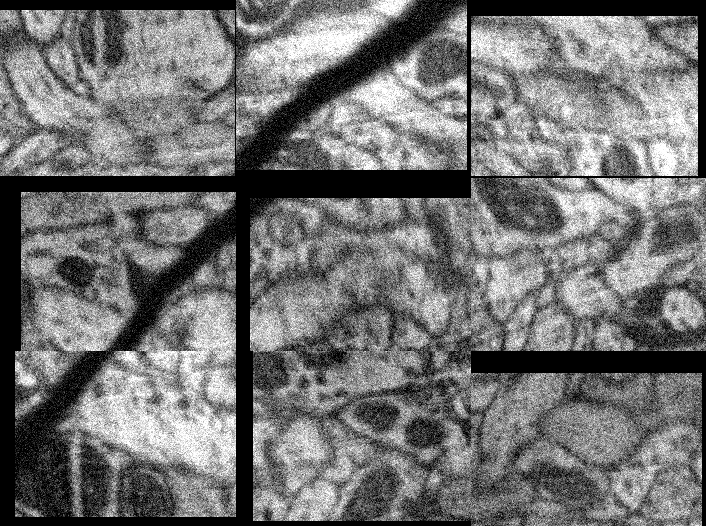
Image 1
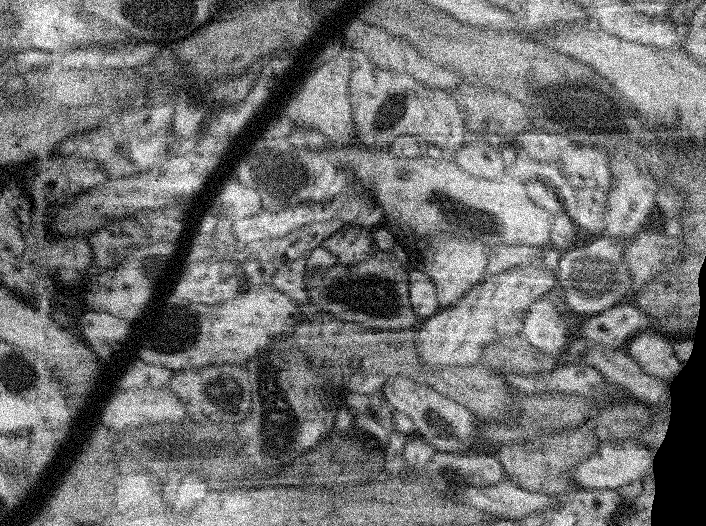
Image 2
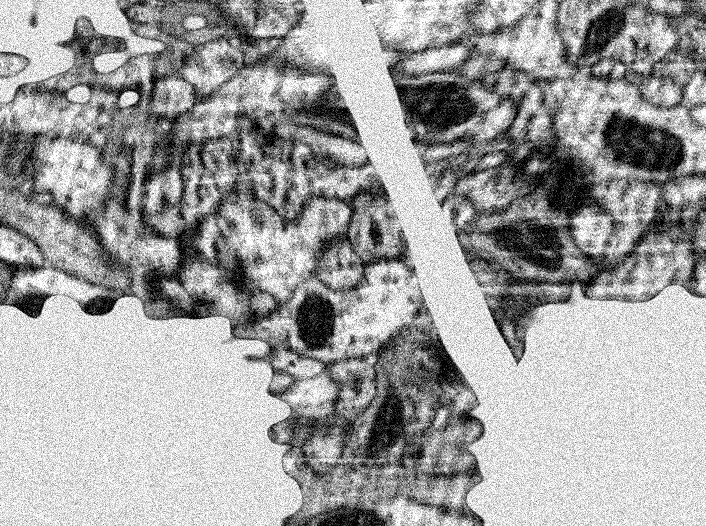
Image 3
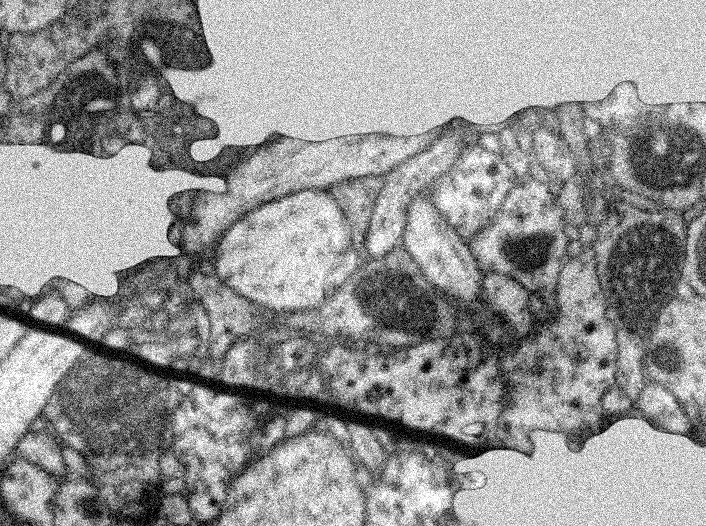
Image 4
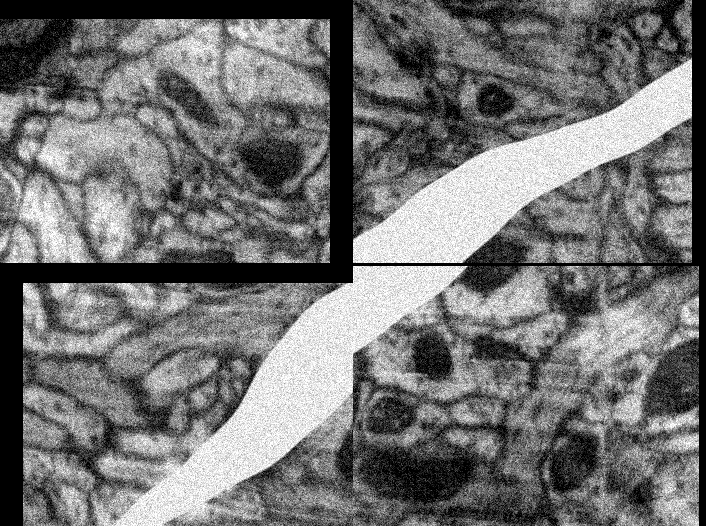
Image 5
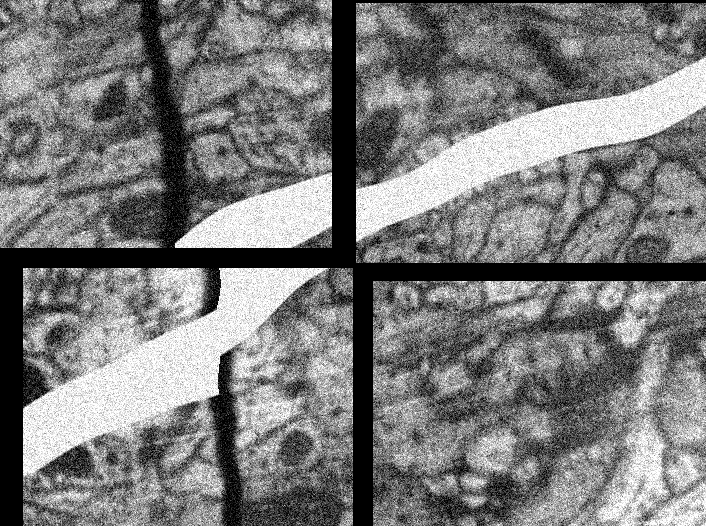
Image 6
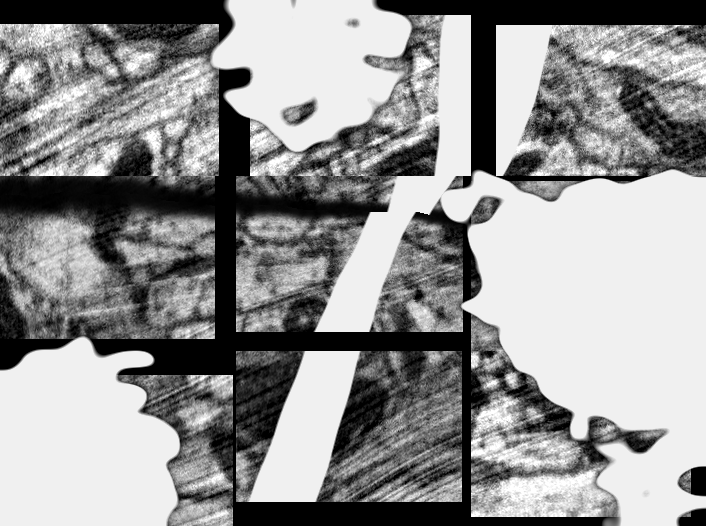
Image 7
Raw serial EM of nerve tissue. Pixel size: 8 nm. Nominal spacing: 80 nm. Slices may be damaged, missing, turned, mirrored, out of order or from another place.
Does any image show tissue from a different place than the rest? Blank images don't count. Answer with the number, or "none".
4

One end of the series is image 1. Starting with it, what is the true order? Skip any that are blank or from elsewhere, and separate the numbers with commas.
1, 3, 2, 5, 7, 6

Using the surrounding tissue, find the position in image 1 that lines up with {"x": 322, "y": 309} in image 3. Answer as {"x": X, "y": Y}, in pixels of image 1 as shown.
{"x": 275, "y": 358}

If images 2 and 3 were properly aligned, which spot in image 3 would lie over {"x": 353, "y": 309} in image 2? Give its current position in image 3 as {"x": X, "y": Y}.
{"x": 507, "y": 257}

